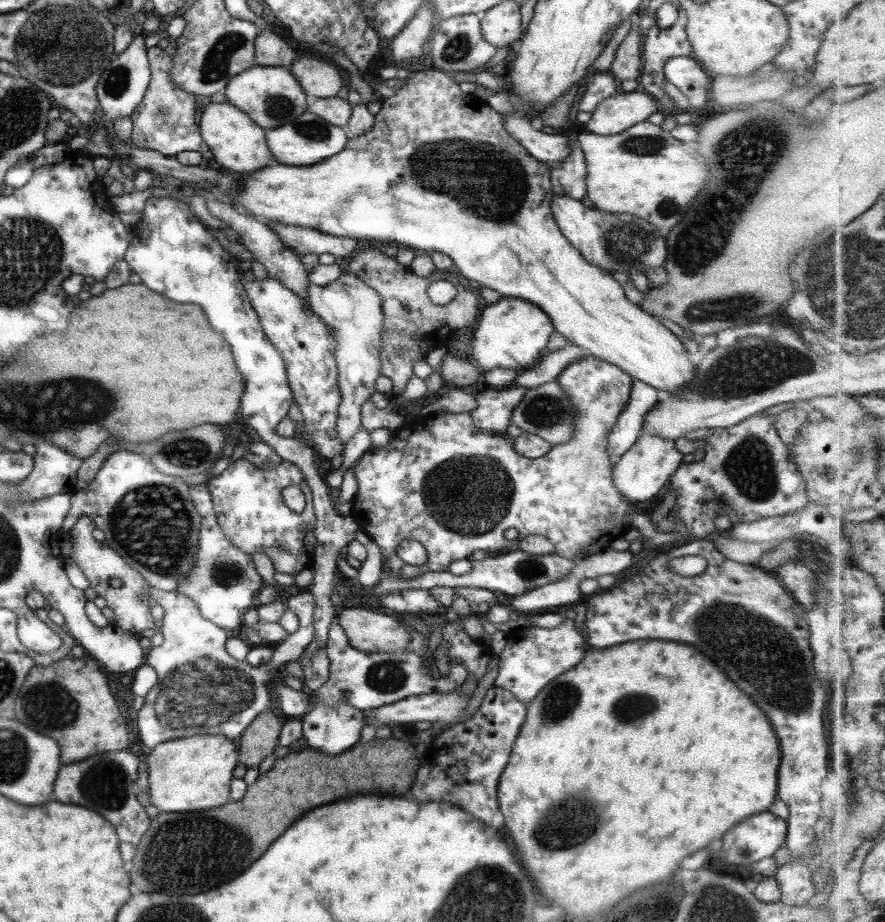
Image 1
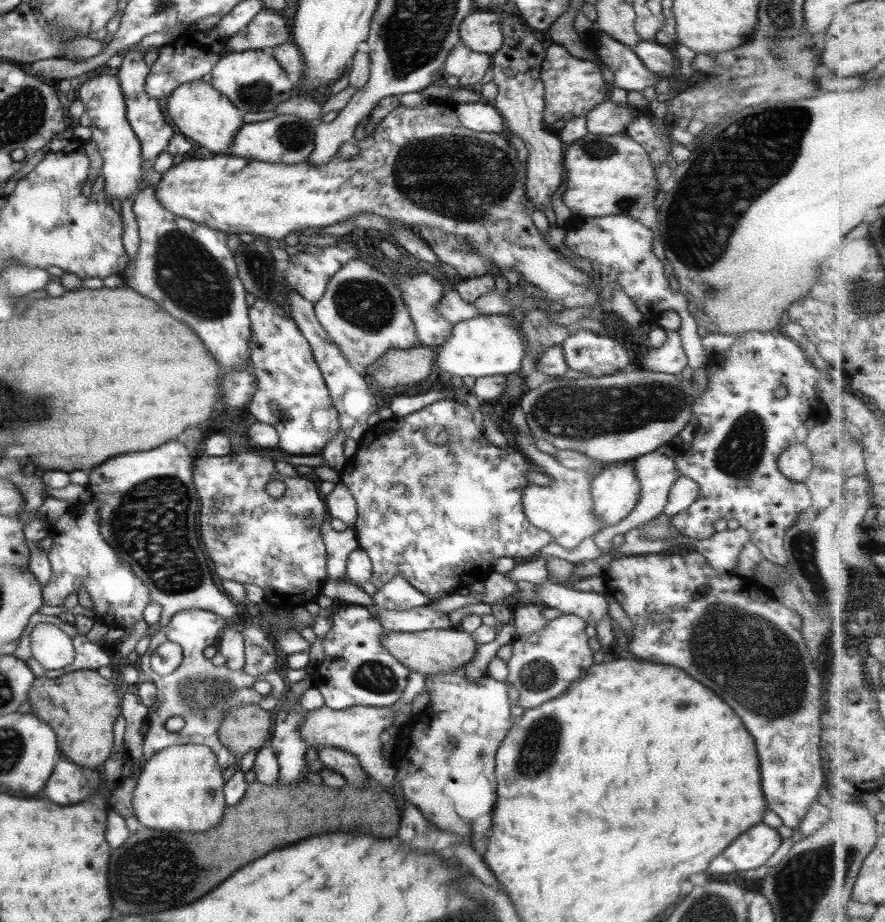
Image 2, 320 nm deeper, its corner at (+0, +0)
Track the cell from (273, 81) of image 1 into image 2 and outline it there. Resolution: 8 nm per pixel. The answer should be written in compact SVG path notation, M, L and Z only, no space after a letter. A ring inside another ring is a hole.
M261 49L228 51L215 62L208 74L211 76L210 85L226 96L241 114L273 111L275 105L287 100L295 89L277 61L268 51Z

